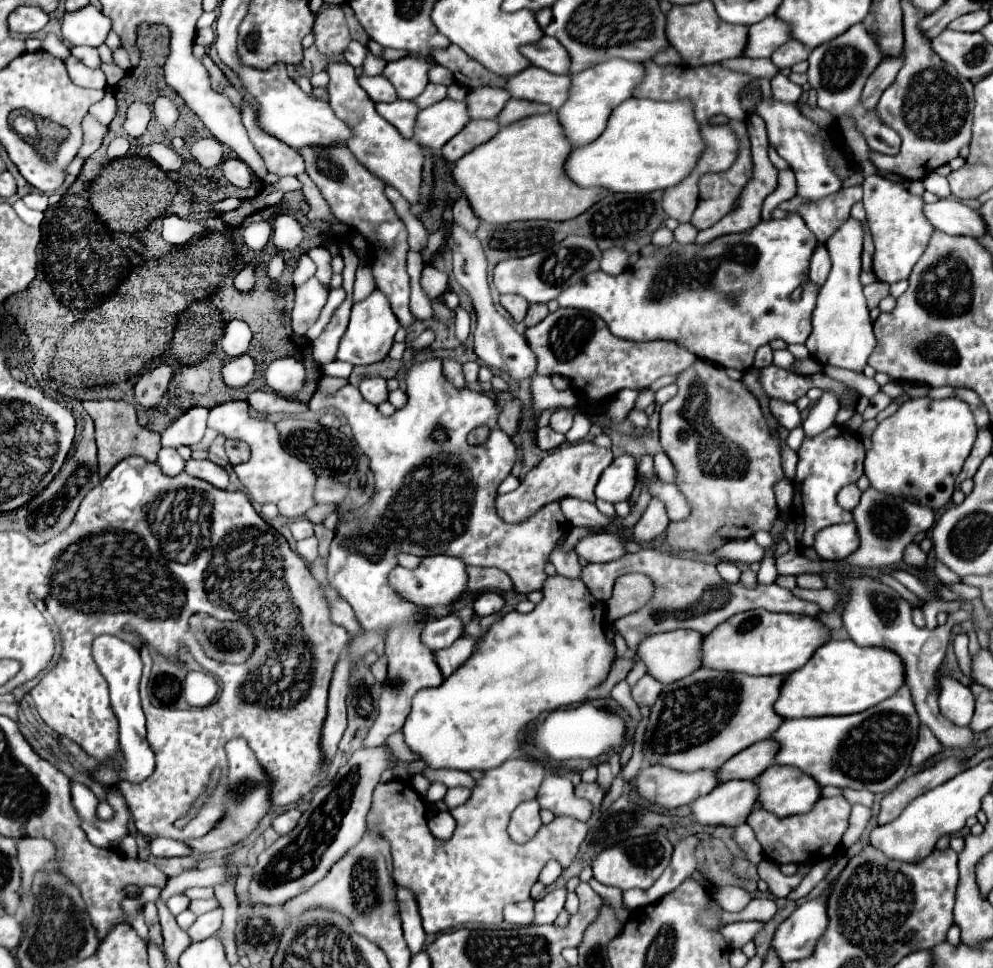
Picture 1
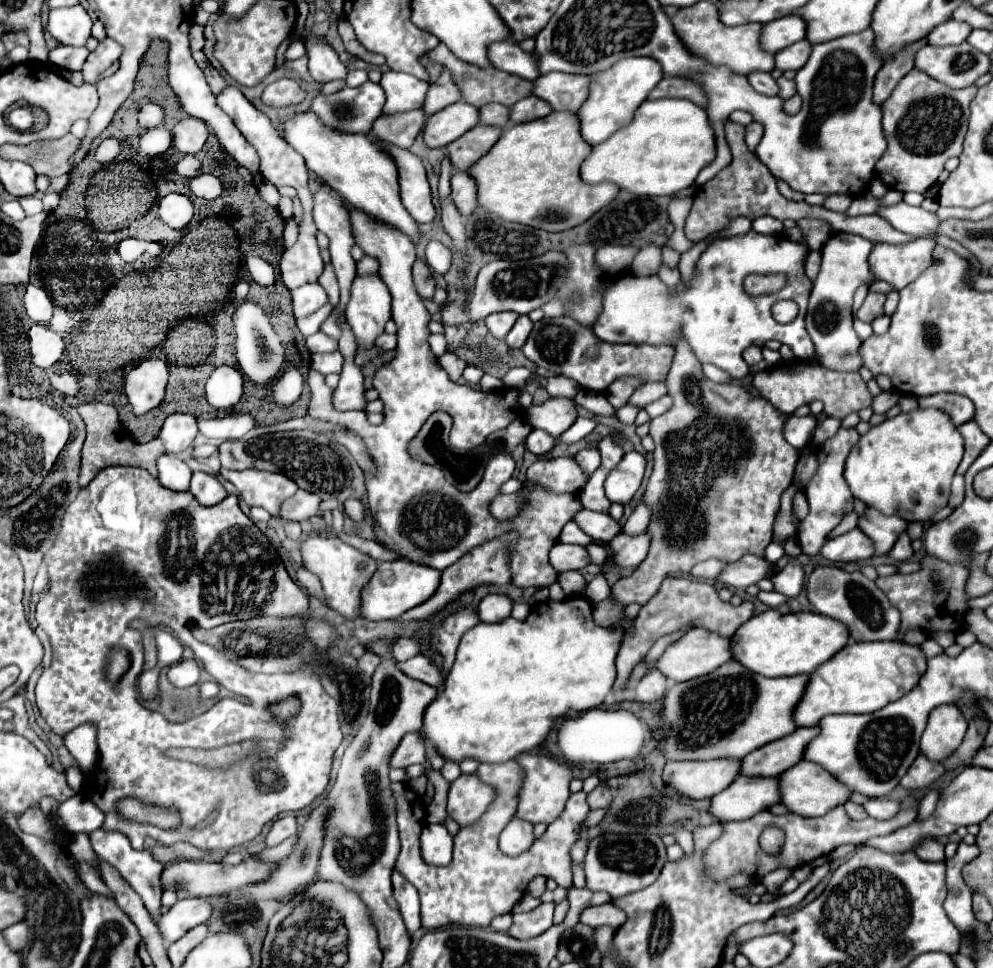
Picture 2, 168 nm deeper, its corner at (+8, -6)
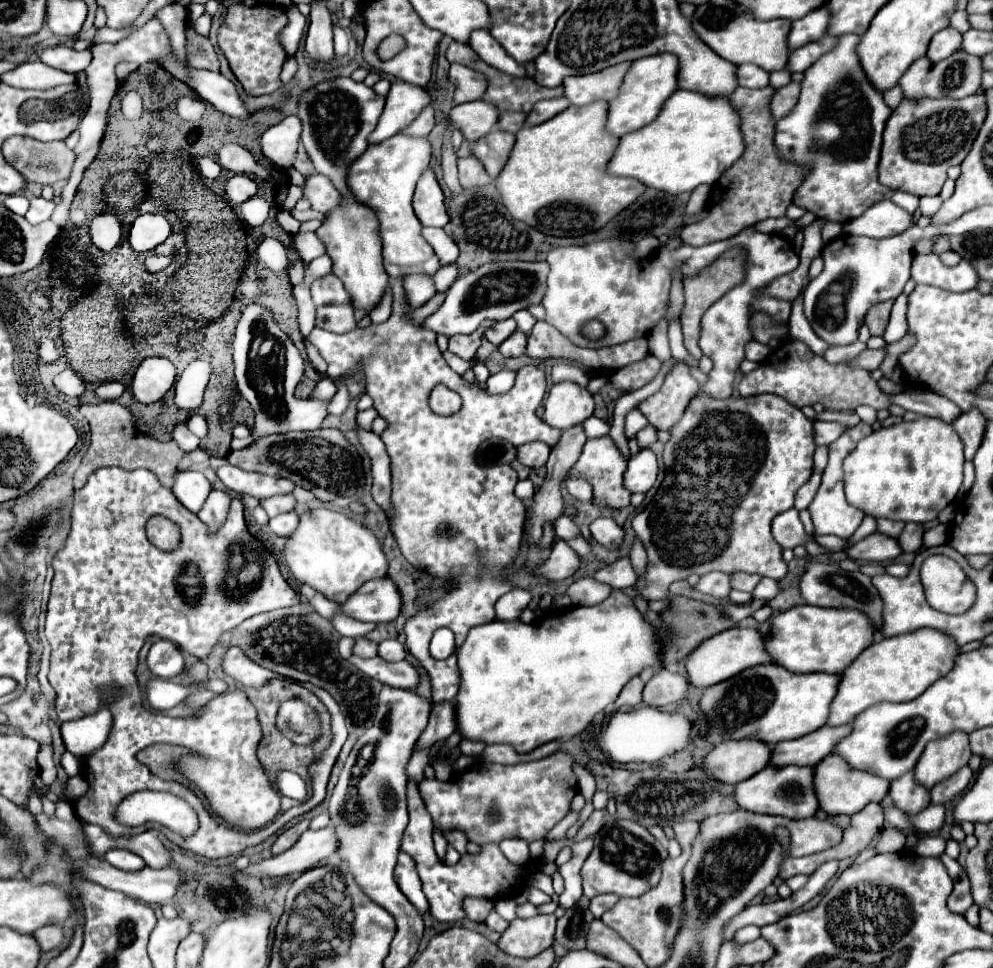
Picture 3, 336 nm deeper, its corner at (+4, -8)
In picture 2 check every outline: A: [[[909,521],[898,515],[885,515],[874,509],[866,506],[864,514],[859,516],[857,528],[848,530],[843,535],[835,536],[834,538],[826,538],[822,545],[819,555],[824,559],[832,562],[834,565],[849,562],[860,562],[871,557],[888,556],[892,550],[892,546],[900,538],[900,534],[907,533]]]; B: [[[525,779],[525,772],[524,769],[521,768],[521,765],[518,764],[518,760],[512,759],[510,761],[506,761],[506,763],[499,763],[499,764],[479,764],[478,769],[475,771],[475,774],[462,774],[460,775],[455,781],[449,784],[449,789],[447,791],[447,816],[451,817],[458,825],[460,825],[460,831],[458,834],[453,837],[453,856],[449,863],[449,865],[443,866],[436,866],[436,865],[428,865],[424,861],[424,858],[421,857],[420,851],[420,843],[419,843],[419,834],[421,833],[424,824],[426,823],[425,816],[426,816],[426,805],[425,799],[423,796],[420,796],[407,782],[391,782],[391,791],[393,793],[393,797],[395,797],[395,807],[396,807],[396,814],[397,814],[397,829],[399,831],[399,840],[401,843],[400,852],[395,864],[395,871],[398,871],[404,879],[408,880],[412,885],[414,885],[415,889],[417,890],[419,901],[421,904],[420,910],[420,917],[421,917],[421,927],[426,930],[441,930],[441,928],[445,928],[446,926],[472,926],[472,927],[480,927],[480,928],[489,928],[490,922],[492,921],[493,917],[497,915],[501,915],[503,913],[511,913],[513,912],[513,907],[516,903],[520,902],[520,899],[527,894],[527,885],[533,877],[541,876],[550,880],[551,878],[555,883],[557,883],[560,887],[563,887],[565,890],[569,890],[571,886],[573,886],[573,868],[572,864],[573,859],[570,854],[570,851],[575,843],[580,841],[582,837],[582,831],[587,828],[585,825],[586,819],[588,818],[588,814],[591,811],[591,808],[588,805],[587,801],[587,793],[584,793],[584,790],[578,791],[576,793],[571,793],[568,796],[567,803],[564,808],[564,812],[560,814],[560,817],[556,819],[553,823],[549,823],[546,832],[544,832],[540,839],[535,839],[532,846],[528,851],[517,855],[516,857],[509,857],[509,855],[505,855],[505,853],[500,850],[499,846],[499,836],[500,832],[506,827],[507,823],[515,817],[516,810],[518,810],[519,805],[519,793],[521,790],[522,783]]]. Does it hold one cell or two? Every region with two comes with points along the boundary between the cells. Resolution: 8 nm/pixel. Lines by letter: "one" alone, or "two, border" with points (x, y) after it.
A: two, border (856, 528), (859, 528), (871, 541), (873, 556)
B: two, border (474, 774), (492, 787), (494, 795), (491, 803), (475, 820), (460, 826)

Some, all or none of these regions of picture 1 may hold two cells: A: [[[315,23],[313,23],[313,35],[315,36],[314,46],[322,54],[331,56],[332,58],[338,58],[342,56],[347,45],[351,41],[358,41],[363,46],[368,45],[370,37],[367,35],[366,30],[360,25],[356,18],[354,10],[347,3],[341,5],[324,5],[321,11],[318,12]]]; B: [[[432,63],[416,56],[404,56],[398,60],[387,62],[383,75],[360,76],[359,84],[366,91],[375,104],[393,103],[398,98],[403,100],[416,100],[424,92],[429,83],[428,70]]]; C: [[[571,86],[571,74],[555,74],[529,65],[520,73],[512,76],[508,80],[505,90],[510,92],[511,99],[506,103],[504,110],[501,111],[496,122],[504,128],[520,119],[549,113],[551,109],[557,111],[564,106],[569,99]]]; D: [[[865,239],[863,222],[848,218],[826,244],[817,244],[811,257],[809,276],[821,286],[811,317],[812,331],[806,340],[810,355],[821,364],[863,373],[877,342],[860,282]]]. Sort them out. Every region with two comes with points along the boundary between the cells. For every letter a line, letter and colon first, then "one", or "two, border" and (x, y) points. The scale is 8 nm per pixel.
A: two, border (342, 6), (345, 24), (353, 40)
B: two, border (382, 76), (385, 76), (391, 82), (399, 97)
C: two, border (511, 98), (543, 102), (552, 108)
D: two, border (825, 244), (831, 266), (827, 277), (821, 285)

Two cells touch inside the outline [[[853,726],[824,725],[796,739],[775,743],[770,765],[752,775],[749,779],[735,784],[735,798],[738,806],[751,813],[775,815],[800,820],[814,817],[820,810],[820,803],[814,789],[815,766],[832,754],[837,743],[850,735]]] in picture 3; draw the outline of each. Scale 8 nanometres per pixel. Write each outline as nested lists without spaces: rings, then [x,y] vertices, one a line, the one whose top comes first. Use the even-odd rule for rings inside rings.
[[[824,725],[796,739],[775,743],[771,754],[770,765],[786,767],[787,765],[816,766],[827,755],[832,754],[837,743],[850,735],[853,726]]]
[[[787,765],[767,766],[749,779],[735,784],[735,798],[738,806],[751,813],[775,815],[800,820],[814,817],[820,810],[820,803],[814,789],[815,766]]]

